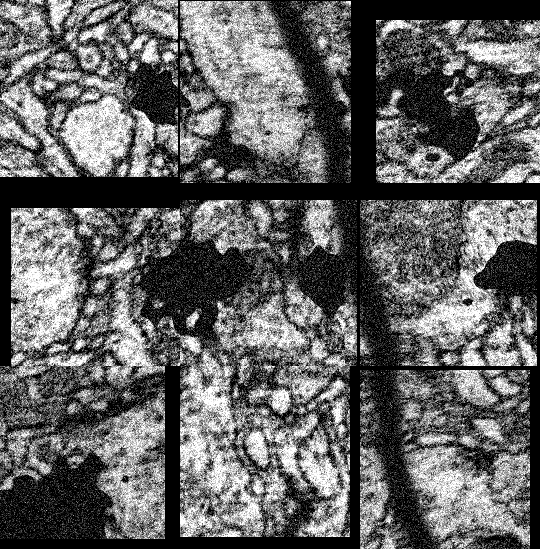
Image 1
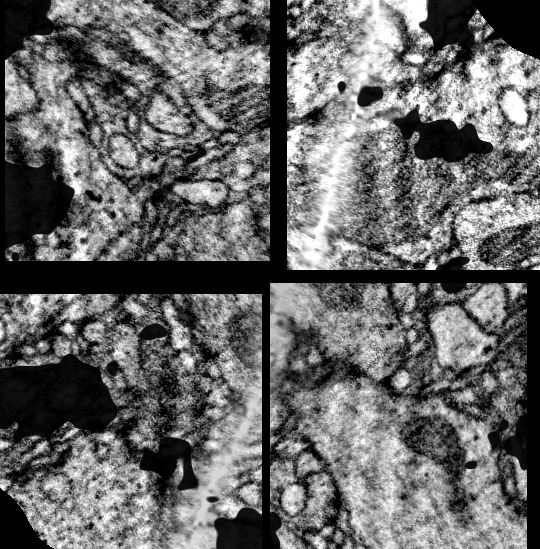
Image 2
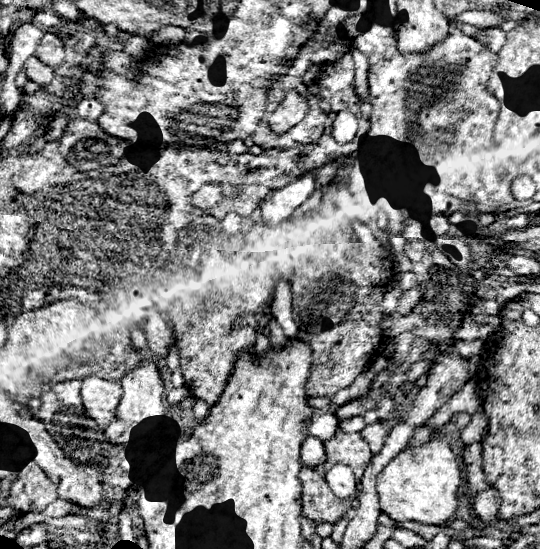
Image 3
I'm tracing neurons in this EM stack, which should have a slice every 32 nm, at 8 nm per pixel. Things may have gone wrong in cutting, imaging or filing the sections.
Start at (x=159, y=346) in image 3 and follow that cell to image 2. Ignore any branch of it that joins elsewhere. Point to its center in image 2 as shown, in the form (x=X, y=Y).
(x=404, y=293)

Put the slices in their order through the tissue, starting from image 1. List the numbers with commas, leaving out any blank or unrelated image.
1, 2, 3

